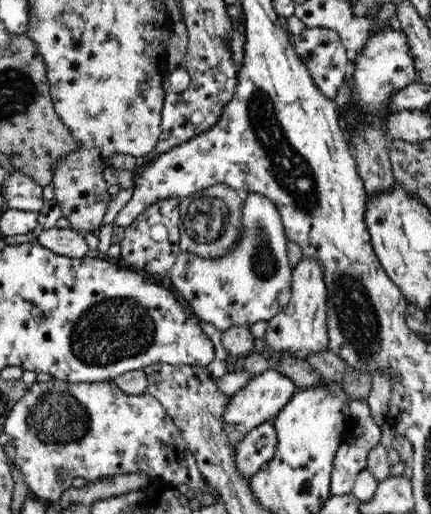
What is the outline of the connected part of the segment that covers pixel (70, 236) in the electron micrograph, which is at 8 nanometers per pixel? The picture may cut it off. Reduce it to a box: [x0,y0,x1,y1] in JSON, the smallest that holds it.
[34,227,91,258]

